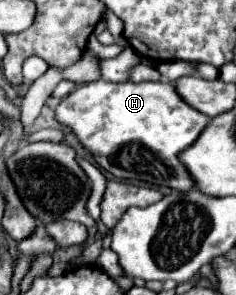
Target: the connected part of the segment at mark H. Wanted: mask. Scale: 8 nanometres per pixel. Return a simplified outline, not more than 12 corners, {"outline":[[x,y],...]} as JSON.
{"outline":[[168,81],[80,85],[56,109],[96,165],[178,191],[210,117]]}

